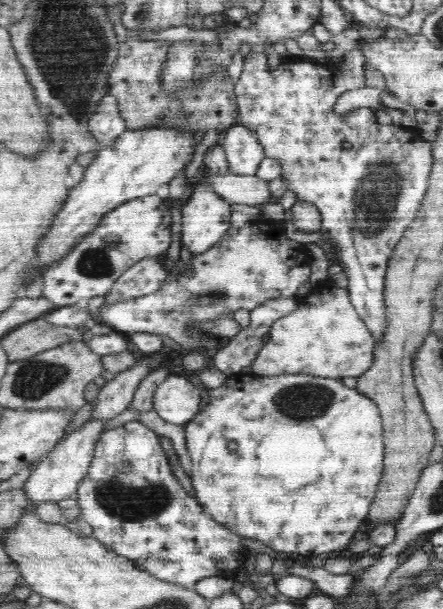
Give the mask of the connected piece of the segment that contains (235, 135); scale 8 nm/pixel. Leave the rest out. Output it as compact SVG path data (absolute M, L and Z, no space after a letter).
M233 125L222 132L219 145L224 148L230 173L256 176L265 149L257 142L257 135L243 125Z

